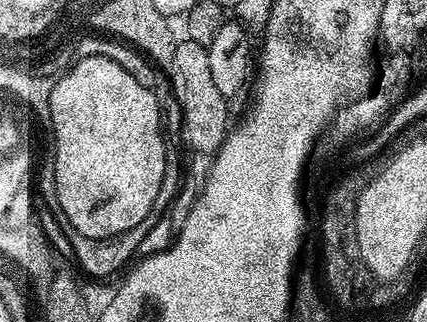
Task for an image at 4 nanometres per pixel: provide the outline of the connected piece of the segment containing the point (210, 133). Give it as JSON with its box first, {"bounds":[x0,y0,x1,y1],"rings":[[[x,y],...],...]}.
{"bounds":[169,38,229,154],"rings":[[[186,38],[180,39],[173,50],[173,62],[169,74],[171,89],[181,106],[182,143],[186,147],[188,144],[195,152],[208,152],[208,154],[218,152],[219,145],[223,143],[223,138],[229,131],[229,123],[227,124],[229,100],[217,91],[217,85],[213,83],[213,77],[209,71],[207,45],[198,44]]]}

